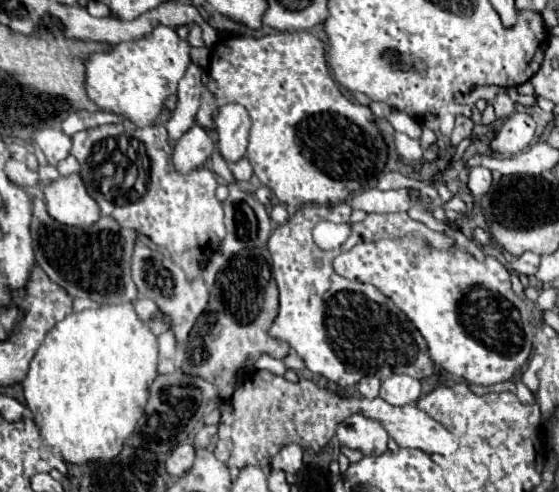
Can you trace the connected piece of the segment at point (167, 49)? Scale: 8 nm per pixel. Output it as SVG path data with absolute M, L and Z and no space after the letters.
M159 25L141 41L127 41L109 53L93 53L87 61L87 95L101 109L121 115L137 127L149 127L161 113L167 95L177 93L177 83L191 65L191 45L179 39L175 29Z

